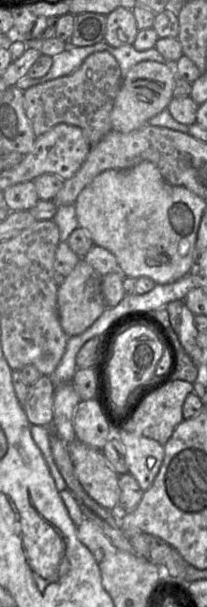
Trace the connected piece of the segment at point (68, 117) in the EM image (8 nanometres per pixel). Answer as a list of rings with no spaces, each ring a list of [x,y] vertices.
[[[106,51],[95,52],[70,75],[25,90],[26,116],[36,137],[58,124],[68,124],[79,127],[91,147],[112,130],[111,111],[120,86],[121,71],[116,59]]]

